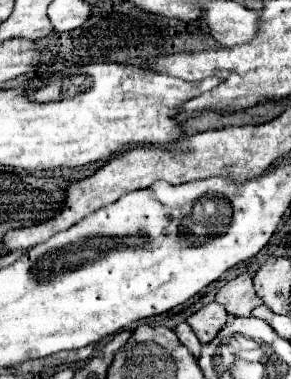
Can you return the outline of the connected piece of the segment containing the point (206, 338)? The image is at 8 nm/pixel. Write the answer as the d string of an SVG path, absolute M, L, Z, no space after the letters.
M208 304L204 308L200 308L198 312L194 312L186 322L194 328L194 332L198 332L200 342L210 342L210 338L214 338L214 334L218 334L218 330L226 324L226 310L222 304Z

